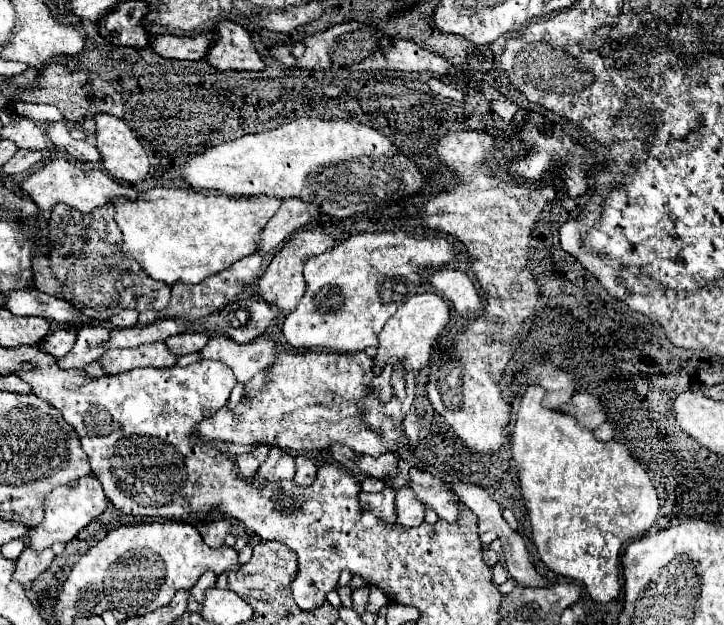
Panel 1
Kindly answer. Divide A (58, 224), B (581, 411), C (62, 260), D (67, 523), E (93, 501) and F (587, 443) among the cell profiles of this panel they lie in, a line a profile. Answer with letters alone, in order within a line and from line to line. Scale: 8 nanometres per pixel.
A C
B
D E
F

